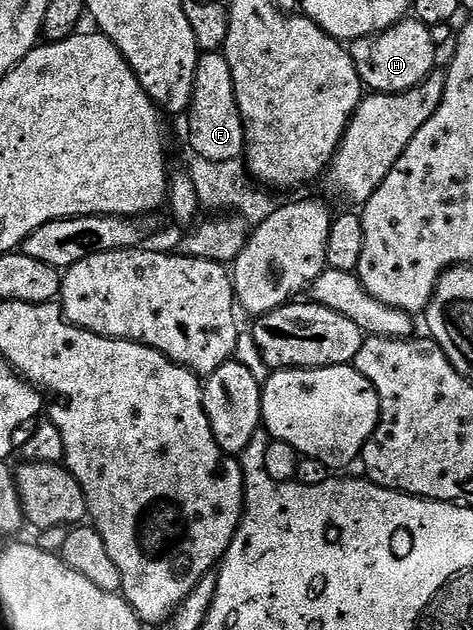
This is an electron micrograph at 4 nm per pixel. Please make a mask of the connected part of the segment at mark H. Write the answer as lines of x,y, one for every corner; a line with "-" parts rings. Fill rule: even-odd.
406,16
379,34
354,40
348,51
362,87
379,94
402,94
415,88
438,65
433,34
434,31
416,17

